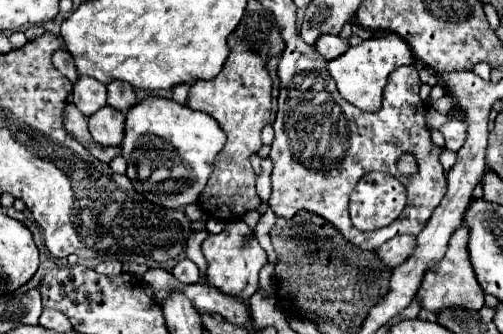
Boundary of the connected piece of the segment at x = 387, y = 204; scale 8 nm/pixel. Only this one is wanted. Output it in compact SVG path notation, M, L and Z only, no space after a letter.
M372 172L356 184L350 196L352 224L358 230L376 230L376 228L388 226L400 216L400 212L404 210L404 204L406 204L406 188L392 176L386 176L382 172Z

